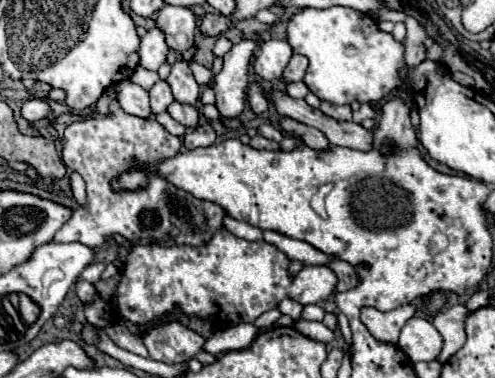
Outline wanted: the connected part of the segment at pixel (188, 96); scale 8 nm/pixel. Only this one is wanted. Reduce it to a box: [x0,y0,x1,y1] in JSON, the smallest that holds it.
[166,60,200,106]

